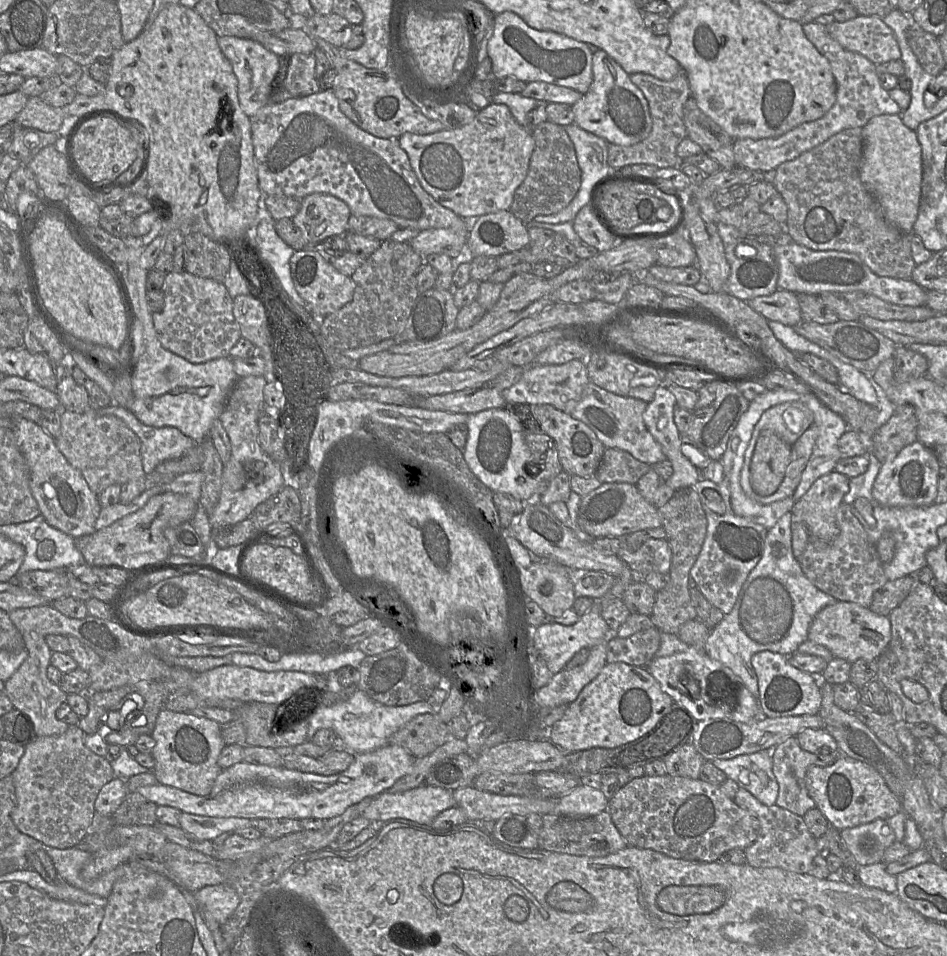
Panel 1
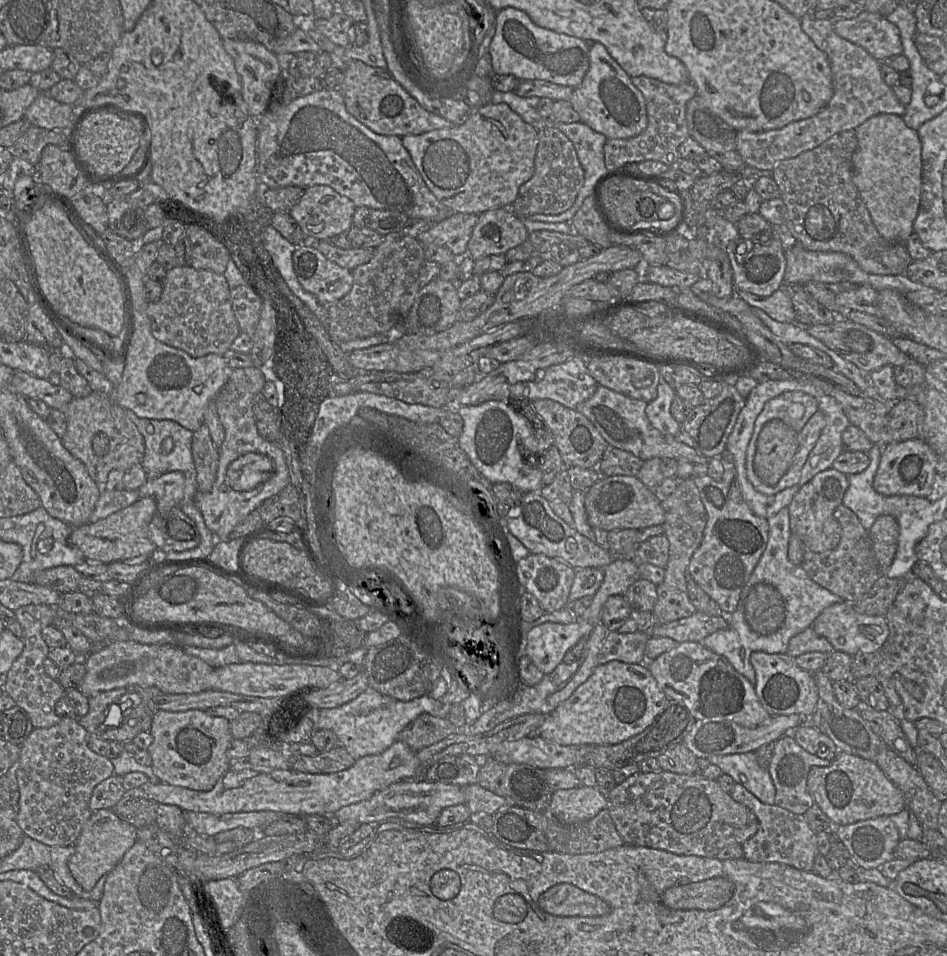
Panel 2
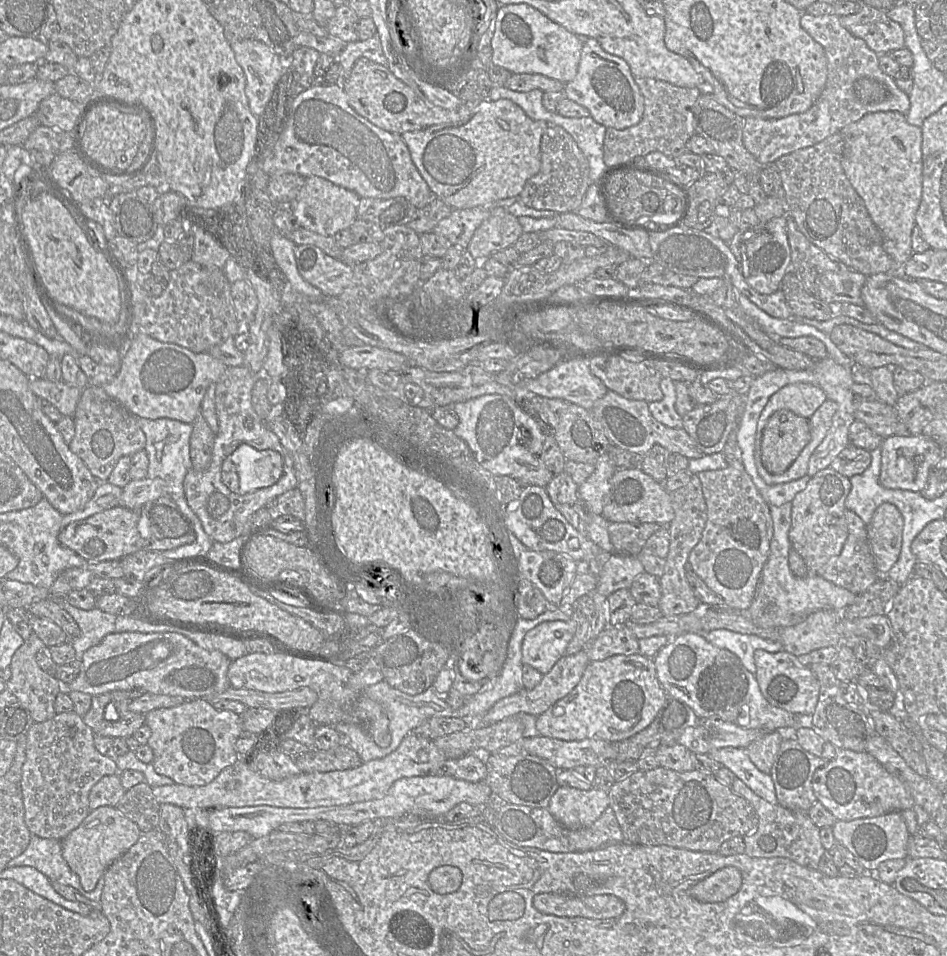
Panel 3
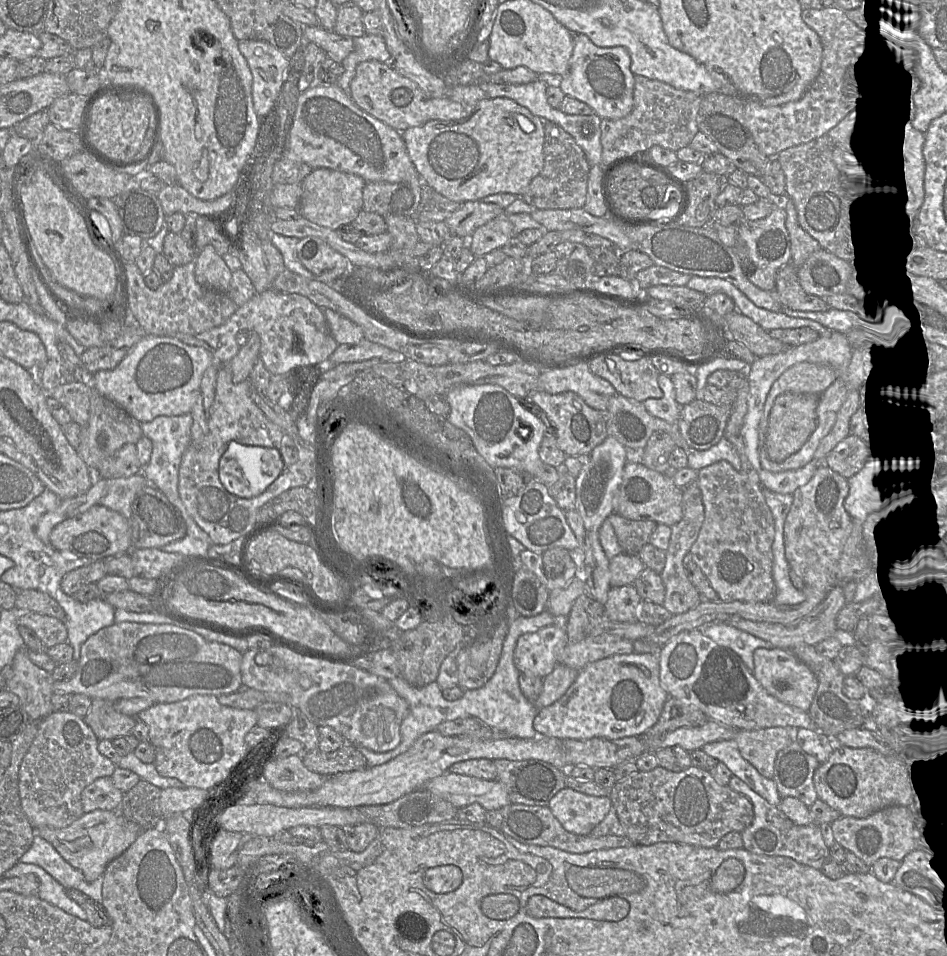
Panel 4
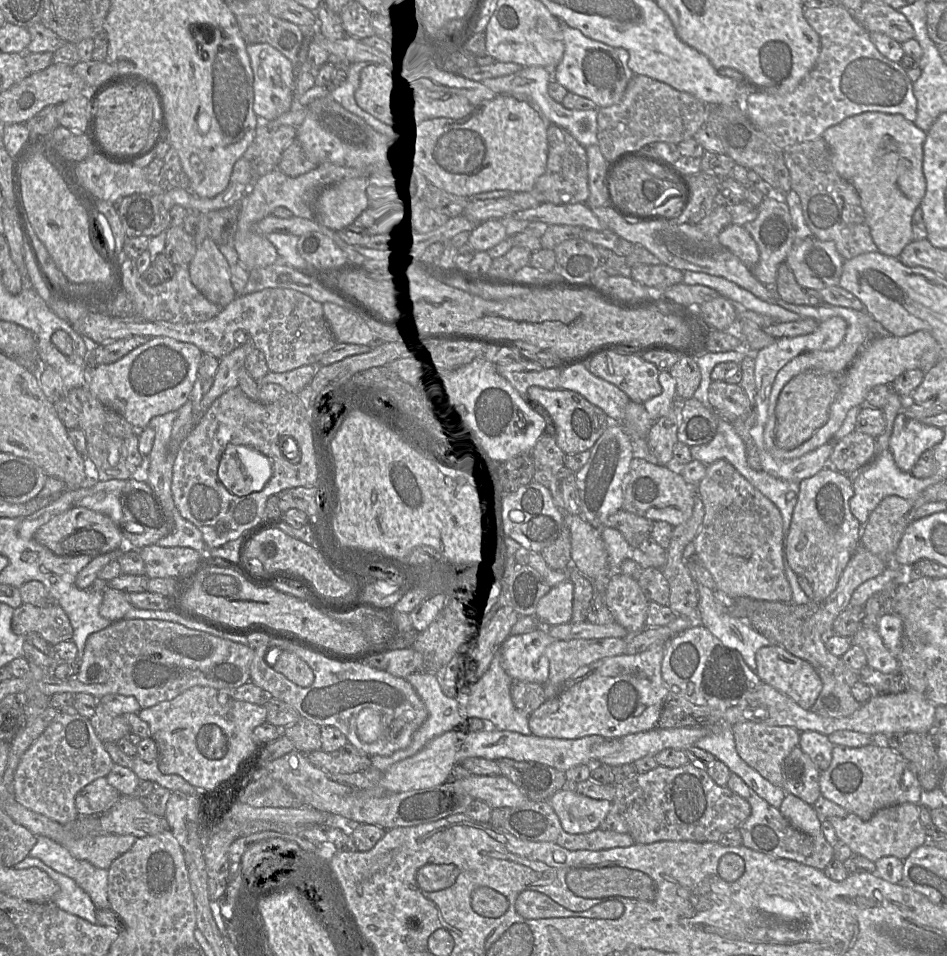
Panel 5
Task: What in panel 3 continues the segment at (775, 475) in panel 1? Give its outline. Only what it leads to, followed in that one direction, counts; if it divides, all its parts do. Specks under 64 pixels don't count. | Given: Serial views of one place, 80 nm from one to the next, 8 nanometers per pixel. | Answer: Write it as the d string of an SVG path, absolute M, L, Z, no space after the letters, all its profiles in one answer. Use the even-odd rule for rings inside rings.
M778 410L767 421L761 441L761 459L771 474L784 473L810 441L809 419L790 410Z

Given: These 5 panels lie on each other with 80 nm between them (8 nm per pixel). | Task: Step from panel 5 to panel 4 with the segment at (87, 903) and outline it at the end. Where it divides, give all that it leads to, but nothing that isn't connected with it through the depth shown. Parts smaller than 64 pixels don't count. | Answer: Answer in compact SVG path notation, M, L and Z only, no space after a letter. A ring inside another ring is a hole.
M18 862L11 869L6 871L3 877L20 877L27 874L33 874L39 880L38 897L70 915L76 916L81 920L87 920L86 912L78 903L68 896L67 889L40 866Z

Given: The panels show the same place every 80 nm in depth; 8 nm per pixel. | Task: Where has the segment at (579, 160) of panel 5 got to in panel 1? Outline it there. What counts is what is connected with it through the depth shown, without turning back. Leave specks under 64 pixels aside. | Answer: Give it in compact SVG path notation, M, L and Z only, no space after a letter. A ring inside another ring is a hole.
M550 121L543 122L532 130L535 148L528 174L514 193L510 211L525 225L536 216L556 214L565 209L576 196L581 185L581 170L576 151L563 126Z

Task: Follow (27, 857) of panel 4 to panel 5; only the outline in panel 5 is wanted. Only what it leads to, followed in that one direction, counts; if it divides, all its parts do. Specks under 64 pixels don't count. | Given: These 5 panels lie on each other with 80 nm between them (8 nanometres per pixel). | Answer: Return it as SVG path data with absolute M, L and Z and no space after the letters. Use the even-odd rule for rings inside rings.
M36 836L37 842L29 853L29 856L40 859L53 870L71 878L91 898L96 910L109 910L110 904L107 895L108 869L100 869L85 860L73 857L61 844L45 836Z

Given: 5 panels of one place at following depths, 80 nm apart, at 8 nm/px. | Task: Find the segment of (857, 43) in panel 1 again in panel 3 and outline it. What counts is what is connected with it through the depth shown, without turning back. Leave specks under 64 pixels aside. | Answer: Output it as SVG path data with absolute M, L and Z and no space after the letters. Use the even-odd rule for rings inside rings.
M863 5L856 14L840 16L840 23L855 37L861 38L877 54L890 53L905 47L904 31L899 23L891 20L887 13L872 6Z

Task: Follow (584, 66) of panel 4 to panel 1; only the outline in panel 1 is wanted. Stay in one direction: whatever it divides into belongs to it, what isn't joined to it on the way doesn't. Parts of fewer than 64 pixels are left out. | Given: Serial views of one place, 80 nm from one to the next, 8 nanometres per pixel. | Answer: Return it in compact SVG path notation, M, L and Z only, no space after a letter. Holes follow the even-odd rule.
M602 49L593 53L592 71L593 82L588 92L572 105L572 110L575 115L574 123L580 128L605 139L609 144L631 146L646 139L652 129L649 106L644 94L630 80L630 75Z

